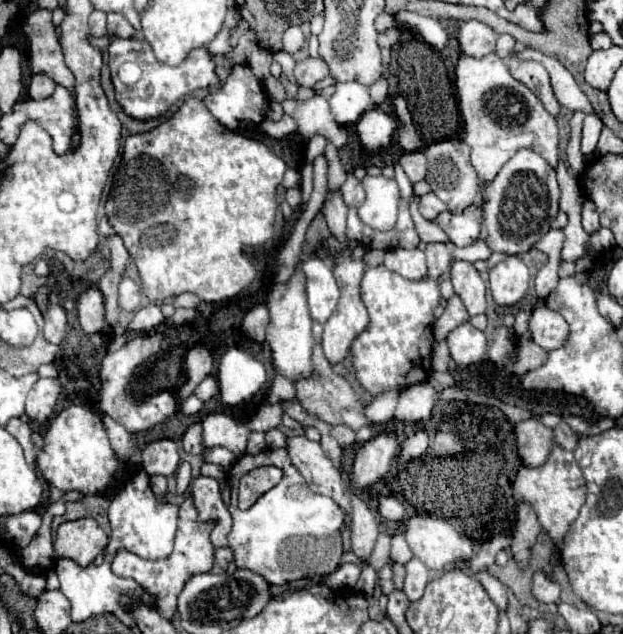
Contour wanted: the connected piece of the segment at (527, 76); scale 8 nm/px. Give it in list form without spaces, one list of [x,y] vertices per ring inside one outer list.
[[[510,56],[508,68],[510,68],[510,74],[516,80],[524,82],[538,96],[538,100],[544,104],[544,108],[552,116],[558,116],[560,104],[558,104],[558,100],[554,100],[554,92],[552,92],[552,86],[550,86],[550,76],[546,74],[546,68],[540,62],[522,62],[522,60]]]

